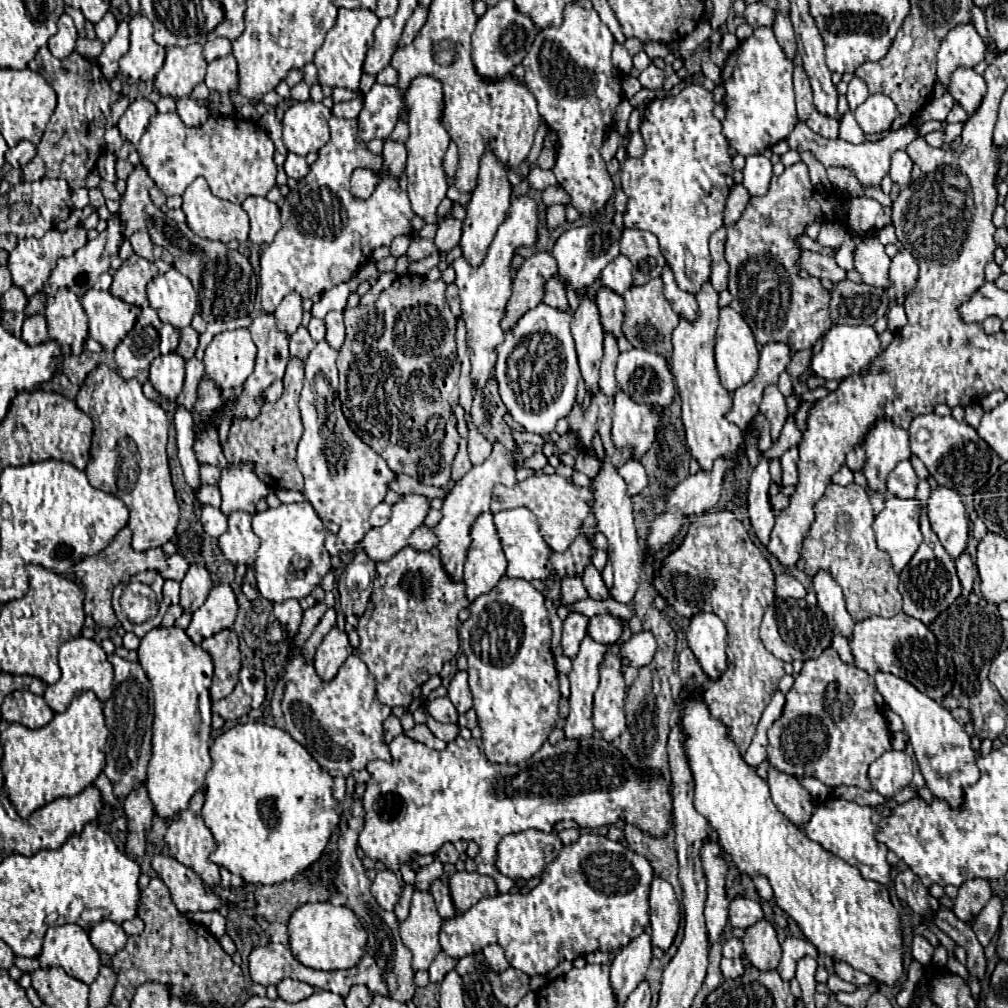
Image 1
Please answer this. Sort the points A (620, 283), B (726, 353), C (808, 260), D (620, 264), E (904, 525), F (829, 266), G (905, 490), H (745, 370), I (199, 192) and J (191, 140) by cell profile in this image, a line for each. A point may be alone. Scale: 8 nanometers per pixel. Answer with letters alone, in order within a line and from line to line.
A D
B H
C F
E
G
I
J

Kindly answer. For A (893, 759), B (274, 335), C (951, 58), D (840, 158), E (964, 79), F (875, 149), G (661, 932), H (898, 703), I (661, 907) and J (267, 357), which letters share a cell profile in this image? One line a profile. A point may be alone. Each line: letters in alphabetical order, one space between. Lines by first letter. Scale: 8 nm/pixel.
A
B J
C
D F
E
G I
H

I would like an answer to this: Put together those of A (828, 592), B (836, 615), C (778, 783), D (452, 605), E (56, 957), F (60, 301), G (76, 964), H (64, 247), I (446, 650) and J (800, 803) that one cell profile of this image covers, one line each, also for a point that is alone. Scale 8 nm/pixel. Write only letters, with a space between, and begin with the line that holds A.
A B
C J
D I
E G
F
H

